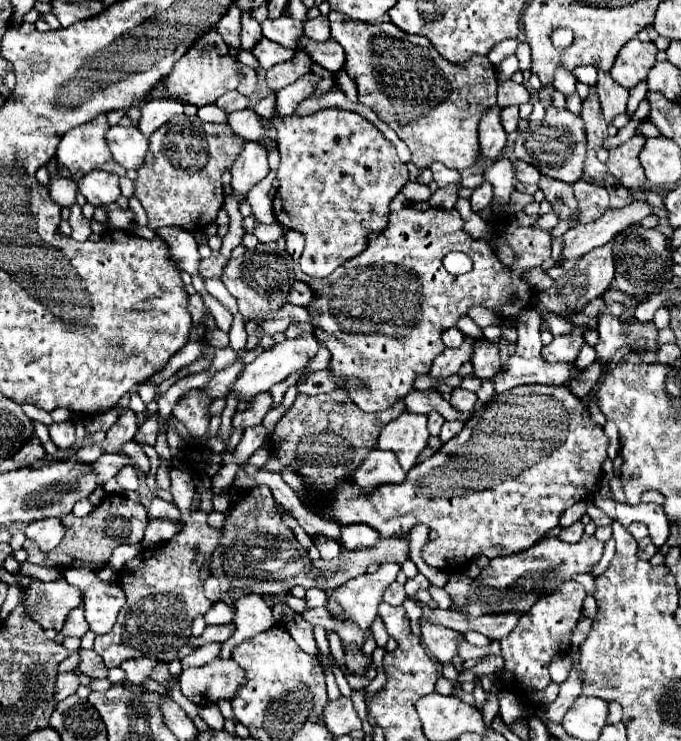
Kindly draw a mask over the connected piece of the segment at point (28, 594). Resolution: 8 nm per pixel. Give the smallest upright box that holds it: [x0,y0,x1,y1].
[23,576,83,632]

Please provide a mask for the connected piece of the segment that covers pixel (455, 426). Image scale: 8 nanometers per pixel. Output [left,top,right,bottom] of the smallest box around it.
[439,420,463,442]

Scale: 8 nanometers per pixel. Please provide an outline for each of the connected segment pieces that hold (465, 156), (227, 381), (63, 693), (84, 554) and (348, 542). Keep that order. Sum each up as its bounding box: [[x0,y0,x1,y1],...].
[[329,12,497,170],[205,358,245,398],[51,672,79,706],[23,494,149,570],[341,524,379,550]]

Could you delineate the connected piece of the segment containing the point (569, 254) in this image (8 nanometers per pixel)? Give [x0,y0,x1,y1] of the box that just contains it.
[563,198,653,258]

